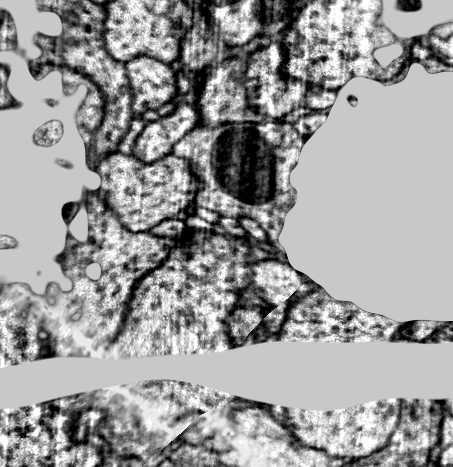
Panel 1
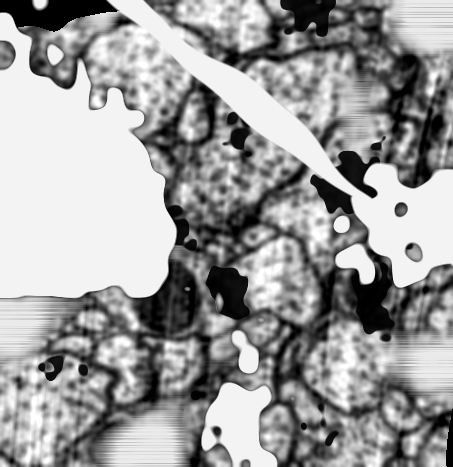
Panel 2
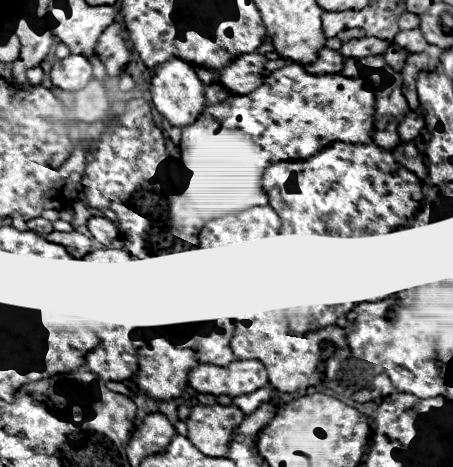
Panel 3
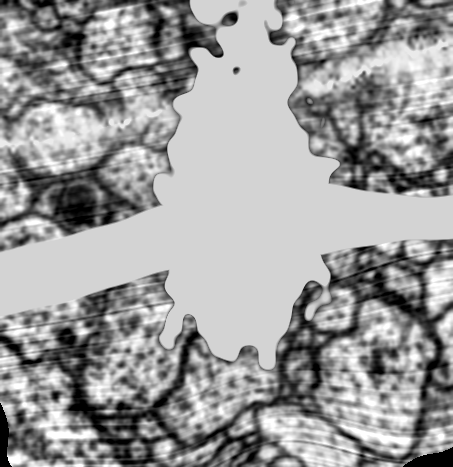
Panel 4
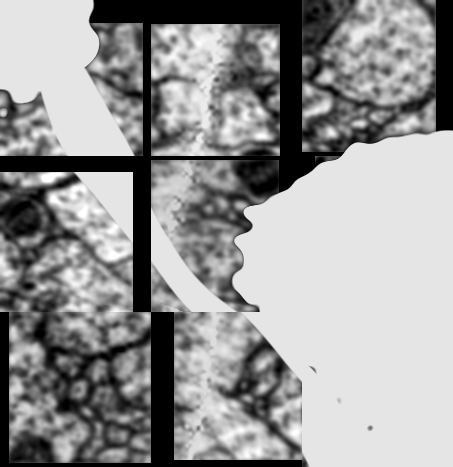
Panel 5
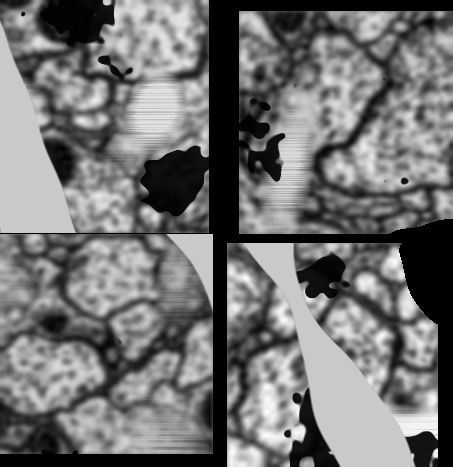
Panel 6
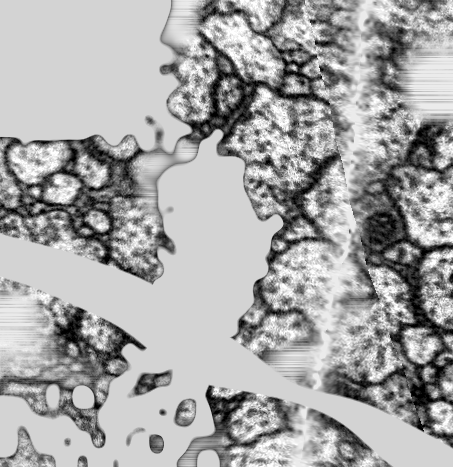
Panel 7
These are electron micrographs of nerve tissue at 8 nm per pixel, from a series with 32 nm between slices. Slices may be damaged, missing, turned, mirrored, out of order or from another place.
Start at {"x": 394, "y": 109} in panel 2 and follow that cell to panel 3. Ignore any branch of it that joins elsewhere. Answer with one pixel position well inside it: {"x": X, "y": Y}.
{"x": 408, "y": 157}

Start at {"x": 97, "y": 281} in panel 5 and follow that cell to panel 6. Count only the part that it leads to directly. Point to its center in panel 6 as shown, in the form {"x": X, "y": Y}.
{"x": 321, "y": 102}

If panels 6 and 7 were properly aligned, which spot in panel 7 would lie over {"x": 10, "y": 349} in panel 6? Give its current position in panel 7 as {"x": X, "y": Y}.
{"x": 390, "y": 370}

